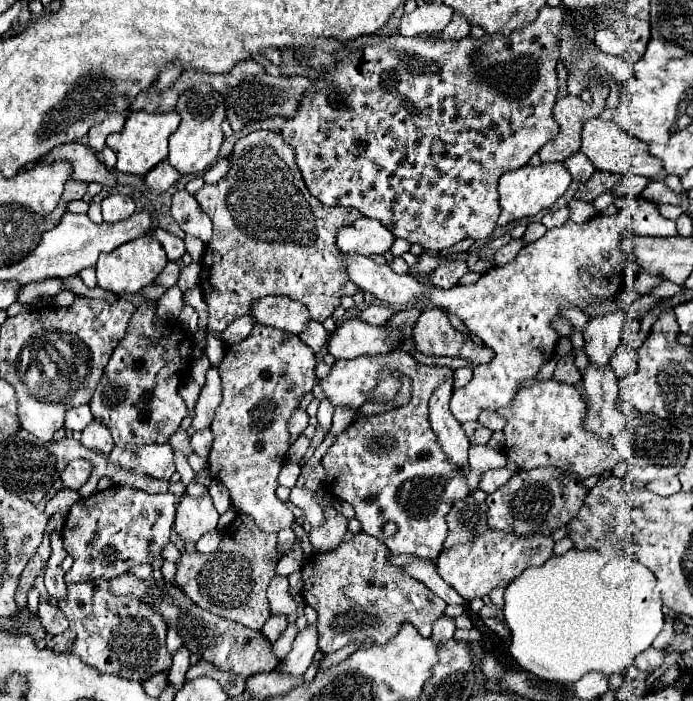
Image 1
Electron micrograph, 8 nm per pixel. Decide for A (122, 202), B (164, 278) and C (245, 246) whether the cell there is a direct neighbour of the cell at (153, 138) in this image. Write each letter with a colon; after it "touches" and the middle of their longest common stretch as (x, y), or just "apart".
A: apart
B: apart
C: apart

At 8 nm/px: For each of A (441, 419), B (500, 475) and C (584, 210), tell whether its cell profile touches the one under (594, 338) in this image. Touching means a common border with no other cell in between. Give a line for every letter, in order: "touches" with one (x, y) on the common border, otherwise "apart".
A: apart
B: apart
C: apart

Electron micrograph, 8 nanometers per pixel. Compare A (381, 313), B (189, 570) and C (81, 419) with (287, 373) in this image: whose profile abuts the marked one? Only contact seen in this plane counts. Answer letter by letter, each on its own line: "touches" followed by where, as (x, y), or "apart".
A: apart
B: touches (255, 523)
C: apart

